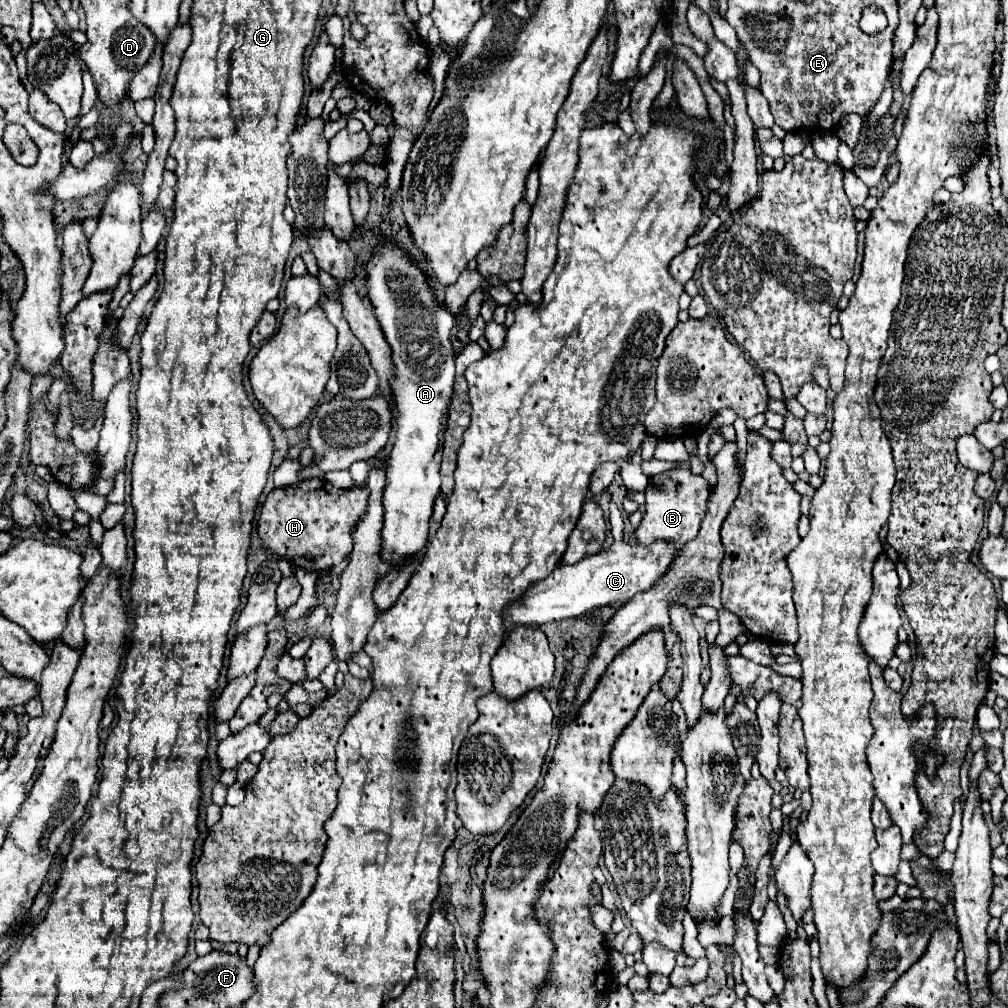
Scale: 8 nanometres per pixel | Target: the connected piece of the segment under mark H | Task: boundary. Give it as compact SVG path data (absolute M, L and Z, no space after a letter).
M306 479L292 487L272 489L262 505L258 535L264 547L284 555L290 565L324 571L342 563L352 551L352 523L368 507L368 487L338 489L326 479Z

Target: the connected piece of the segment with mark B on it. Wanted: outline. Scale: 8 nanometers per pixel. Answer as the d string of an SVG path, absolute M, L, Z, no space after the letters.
M678 463L678 469L674 471L650 477L650 483L646 487L646 513L636 529L638 543L650 545L658 539L666 539L674 541L678 547L684 547L684 543L692 541L698 535L708 495L708 483L704 477L692 475L688 463Z

